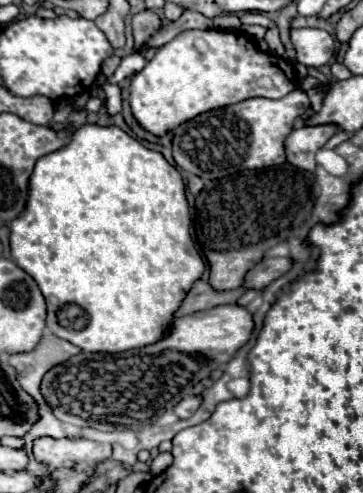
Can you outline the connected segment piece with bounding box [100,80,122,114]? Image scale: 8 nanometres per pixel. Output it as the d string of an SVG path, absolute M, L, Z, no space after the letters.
M100 80L102 88L104 88L104 94L106 94L106 108L108 108L108 114L118 114L122 110L122 98L120 98L120 90L112 90L110 84L104 84Z

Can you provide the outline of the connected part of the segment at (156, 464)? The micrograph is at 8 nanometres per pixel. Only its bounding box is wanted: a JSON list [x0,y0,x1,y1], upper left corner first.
[150,452,172,476]

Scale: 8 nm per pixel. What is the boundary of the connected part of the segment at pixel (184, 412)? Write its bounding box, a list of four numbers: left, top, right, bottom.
[174,396,200,420]

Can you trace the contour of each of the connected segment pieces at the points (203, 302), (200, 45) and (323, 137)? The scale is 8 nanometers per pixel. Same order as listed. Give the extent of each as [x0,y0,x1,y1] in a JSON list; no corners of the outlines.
[[174,280,246,318],[130,28,296,136],[284,126,338,172]]

